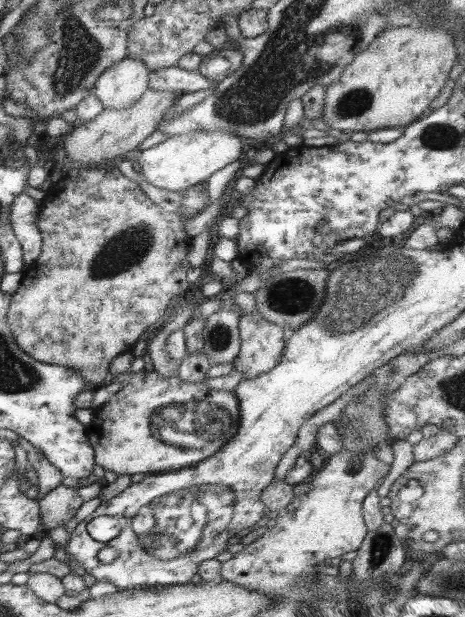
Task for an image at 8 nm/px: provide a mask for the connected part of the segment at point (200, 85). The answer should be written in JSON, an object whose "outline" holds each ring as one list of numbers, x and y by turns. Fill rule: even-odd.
{"outline":[[178,66,161,68,150,71,148,86,156,91,174,90,182,93,198,92,208,90,212,86,217,86,219,81,203,77,196,71,188,71]]}

